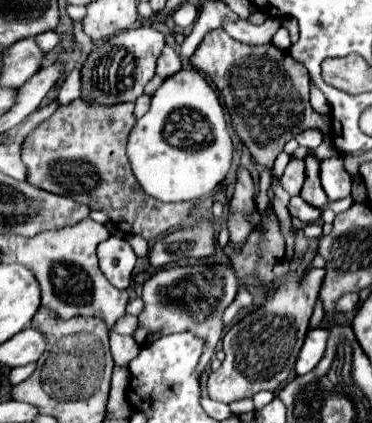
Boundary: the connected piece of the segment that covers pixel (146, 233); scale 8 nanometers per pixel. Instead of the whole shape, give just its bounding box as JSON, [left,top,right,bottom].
[23,98,195,240]

